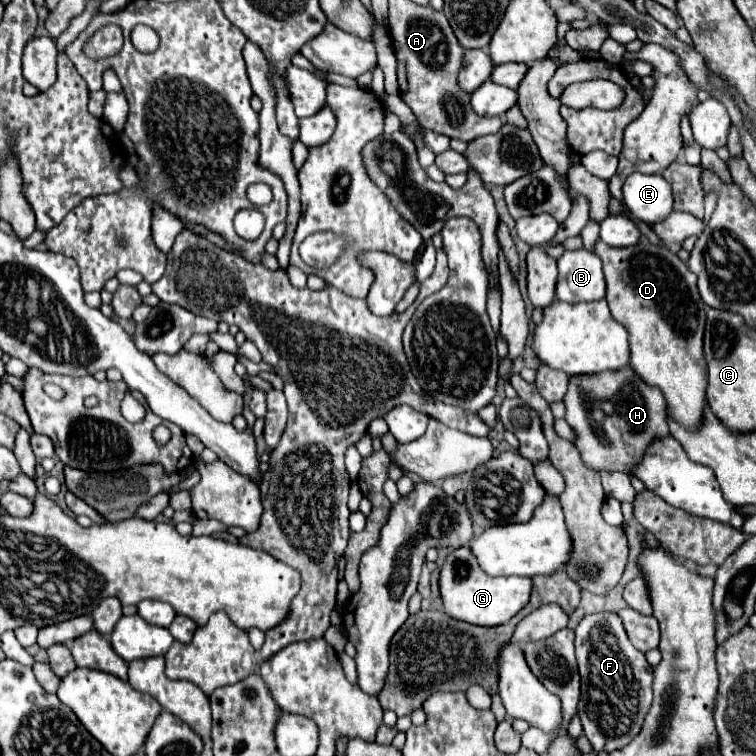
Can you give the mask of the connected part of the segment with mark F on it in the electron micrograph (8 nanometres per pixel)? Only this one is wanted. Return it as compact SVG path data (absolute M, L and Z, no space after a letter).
M600 612L586 616L576 628L576 658L582 676L582 696L578 704L578 716L582 720L584 736L590 740L594 752L606 750L608 754L624 748L636 732L640 732L644 716L652 704L652 668L646 662L644 654L632 646L628 640L620 618L614 612Z

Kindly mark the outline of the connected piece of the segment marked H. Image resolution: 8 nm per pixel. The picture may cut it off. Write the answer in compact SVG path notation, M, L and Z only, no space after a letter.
M632 368L620 372L600 372L600 376L572 376L568 384L566 422L576 432L576 448L582 460L596 470L628 472L628 462L644 452L644 444L652 436L666 436L668 422L664 412L664 396L656 388L648 388Z

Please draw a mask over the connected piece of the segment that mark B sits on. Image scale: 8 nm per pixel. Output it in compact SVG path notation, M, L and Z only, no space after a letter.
M576 250L564 252L558 258L558 286L556 298L562 302L578 304L600 300L606 294L602 262L590 250Z

